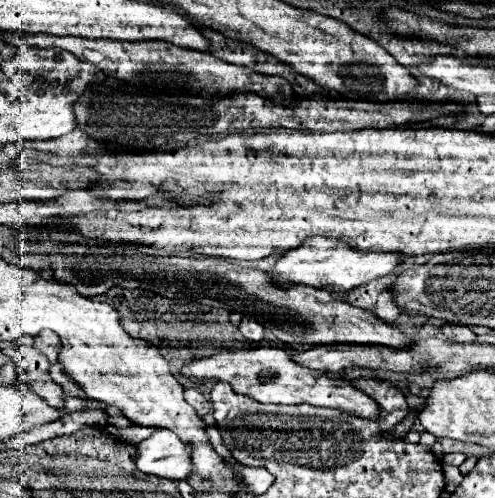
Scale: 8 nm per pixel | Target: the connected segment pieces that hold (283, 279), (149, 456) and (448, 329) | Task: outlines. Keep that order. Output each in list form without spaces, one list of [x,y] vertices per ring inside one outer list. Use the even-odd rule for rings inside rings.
[[[308,240],[294,250],[288,250],[278,262],[274,272],[270,274],[272,280],[284,288],[292,284],[308,284],[314,288],[324,288],[330,292],[348,292],[356,286],[368,284],[372,280],[384,278],[392,274],[402,264],[400,252],[358,252],[338,240],[328,242],[314,242]]]
[[[160,428],[138,444],[136,466],[146,474],[182,480],[194,470],[190,464],[190,444],[182,444],[174,432]]]
[[[444,324],[440,326],[440,330],[444,332],[448,342],[474,342],[476,338],[470,326],[462,326],[462,324]]]

